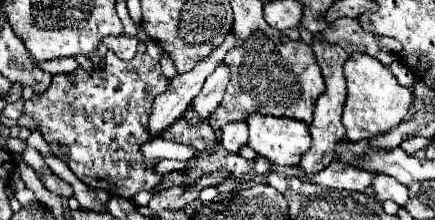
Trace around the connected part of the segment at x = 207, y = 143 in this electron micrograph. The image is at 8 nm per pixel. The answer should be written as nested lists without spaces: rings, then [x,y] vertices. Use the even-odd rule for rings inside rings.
[[[180,117],[176,123],[172,123],[172,127],[168,127],[168,129],[162,133],[162,139],[170,139],[170,141],[176,141],[176,143],[188,145],[188,147],[192,147],[194,153],[196,153],[196,155],[194,155],[196,167],[182,171],[182,175],[184,175],[184,183],[182,183],[182,187],[192,187],[192,185],[196,183],[196,179],[200,179],[202,175],[208,175],[208,173],[214,173],[214,171],[226,169],[226,171],[230,173],[230,177],[224,179],[224,183],[216,185],[218,193],[224,195],[224,193],[232,193],[232,191],[236,191],[236,189],[240,187],[240,177],[246,175],[246,173],[250,173],[250,171],[254,169],[254,163],[248,163],[248,161],[242,159],[240,155],[234,155],[234,153],[224,151],[222,143],[216,139],[214,129],[212,129],[212,125],[210,125],[208,119],[204,119],[204,121],[200,121],[200,123],[188,123],[184,117]]]

